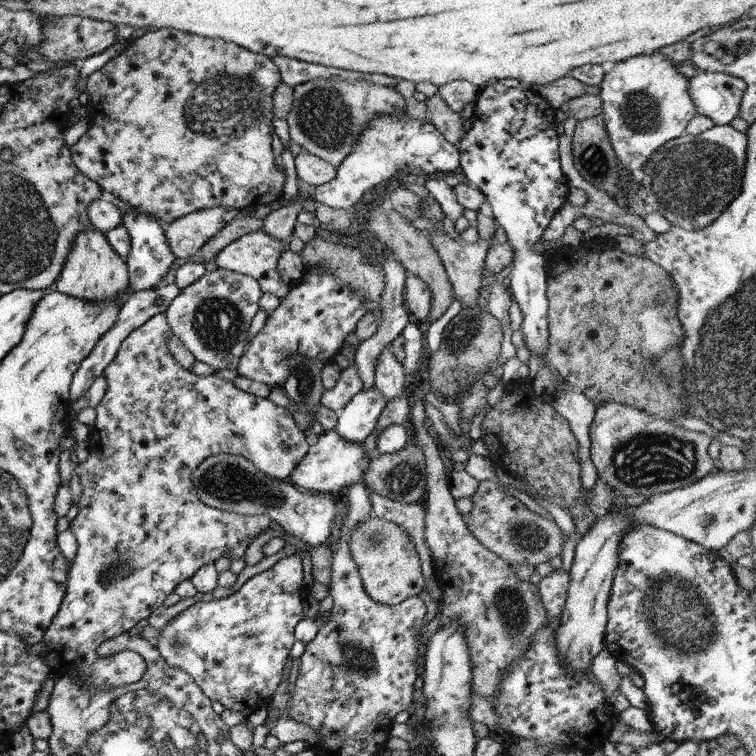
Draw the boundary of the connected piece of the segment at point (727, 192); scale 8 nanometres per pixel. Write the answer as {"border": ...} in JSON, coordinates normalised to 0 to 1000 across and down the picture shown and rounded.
{"border":[[[964,164],[951,165],[933,172],[922,180],[902,177],[897,183],[880,188],[858,206],[856,217],[848,222],[847,239],[851,266],[861,278],[872,280],[885,294],[885,298],[898,299],[903,304],[927,304],[940,296],[962,270],[975,259],[980,250],[980,233],[985,216],[987,177],[970,172]]]}

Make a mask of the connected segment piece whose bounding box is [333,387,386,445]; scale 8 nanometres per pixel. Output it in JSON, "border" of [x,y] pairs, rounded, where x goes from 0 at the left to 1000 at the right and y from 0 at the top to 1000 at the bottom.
{"border":[[[495,512],[478,516],[446,548],[446,558],[440,569],[456,585],[478,589],[480,582],[493,571],[496,558],[509,534],[509,526]]]}

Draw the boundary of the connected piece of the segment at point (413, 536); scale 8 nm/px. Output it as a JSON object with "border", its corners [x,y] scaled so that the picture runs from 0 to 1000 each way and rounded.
{"border":[[[489,651],[488,665],[492,681],[528,696],[541,709],[544,720],[552,722],[554,730],[565,728],[561,714],[562,675],[558,664],[530,667],[530,664],[522,664],[522,661],[515,661]]]}

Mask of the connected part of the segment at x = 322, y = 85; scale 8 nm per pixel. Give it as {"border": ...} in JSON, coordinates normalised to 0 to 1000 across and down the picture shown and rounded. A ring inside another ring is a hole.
{"border":[[[409,106],[386,118],[388,134],[377,160],[385,189],[394,190],[403,202],[419,206],[446,221],[464,201],[475,177],[496,153],[528,153],[536,149],[536,132],[522,116],[493,111],[488,106]]]}

